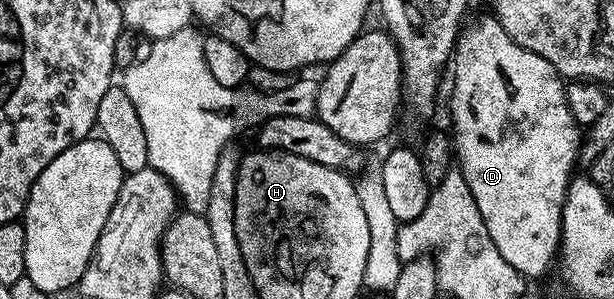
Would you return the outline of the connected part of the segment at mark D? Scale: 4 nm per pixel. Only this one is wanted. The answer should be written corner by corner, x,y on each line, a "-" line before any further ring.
487,16
481,22
469,21
460,31
460,36
456,40
456,49
450,59
450,74
452,70
452,130
451,137
454,139
454,158
458,163
458,168
462,176
466,176
466,184
470,184
470,192
474,196
474,204
478,204
478,212
482,212
482,220
490,232
490,240
502,252
502,260
510,264
525,279
532,280
539,274
544,274
548,269
553,269
558,258
560,249
560,229
562,228
562,208
566,205
564,197
568,191
568,184
573,177
572,165
582,150
582,130
576,125
574,116
568,107
566,100
565,79
556,71
554,64
518,44
502,28
502,24
494,16

